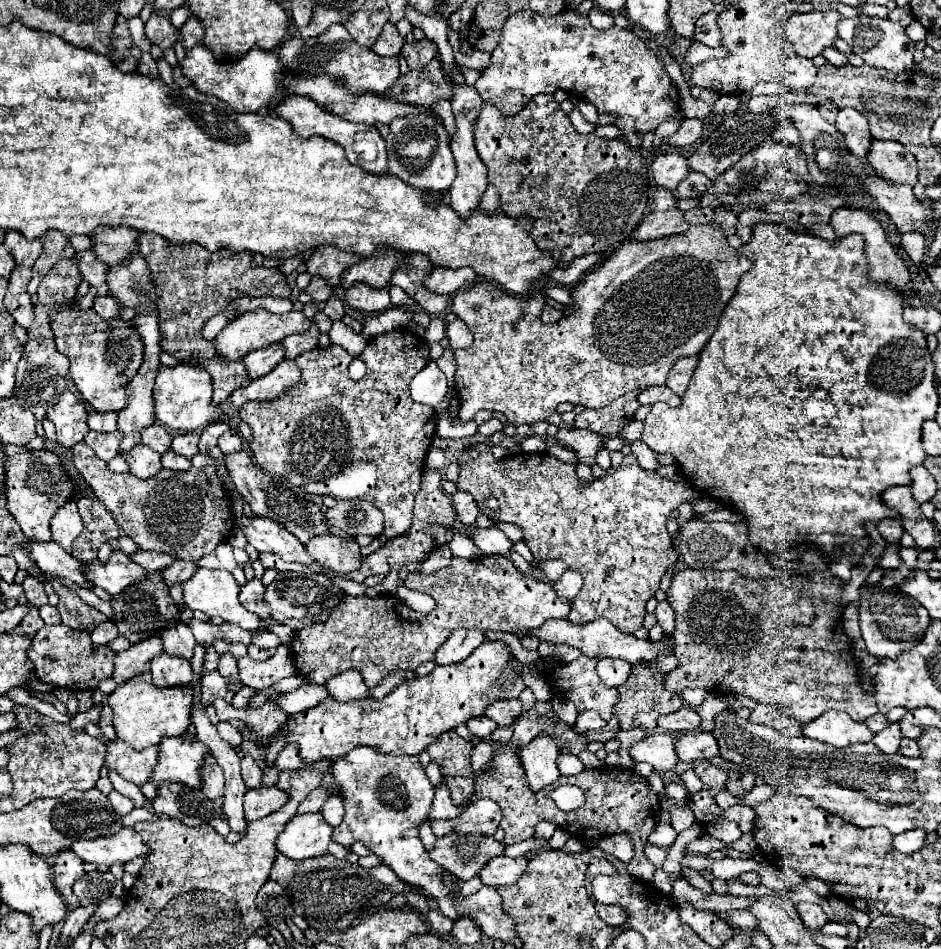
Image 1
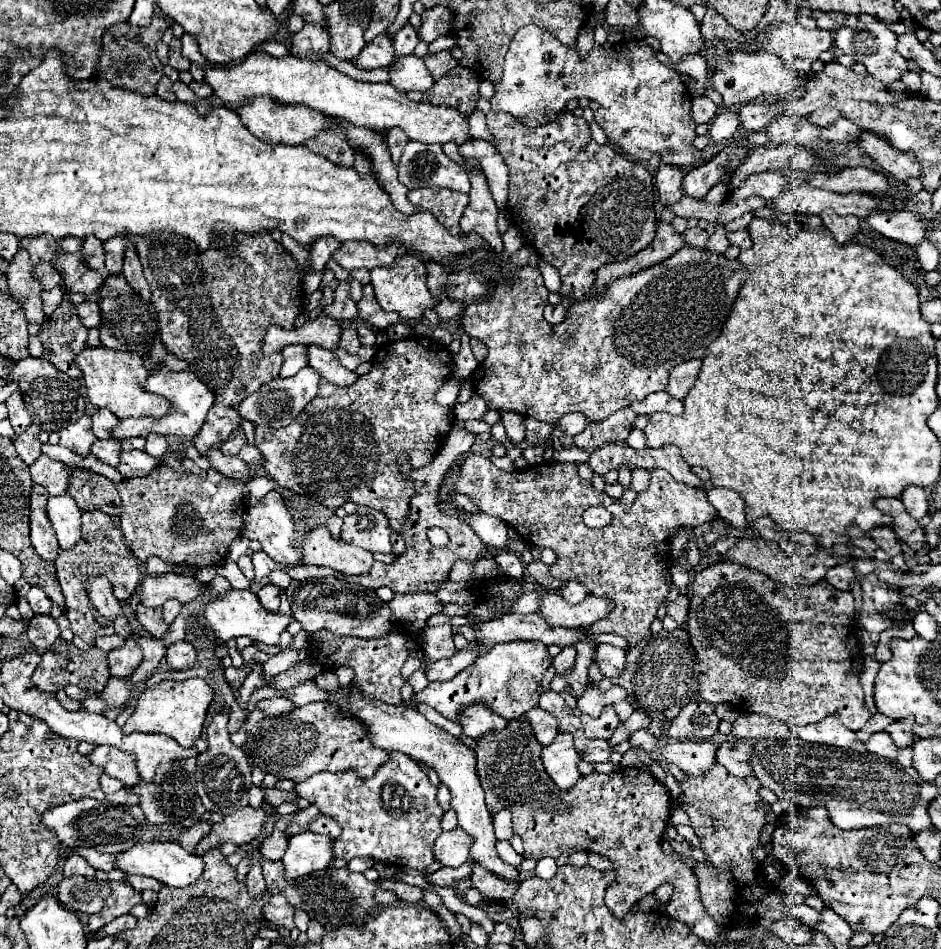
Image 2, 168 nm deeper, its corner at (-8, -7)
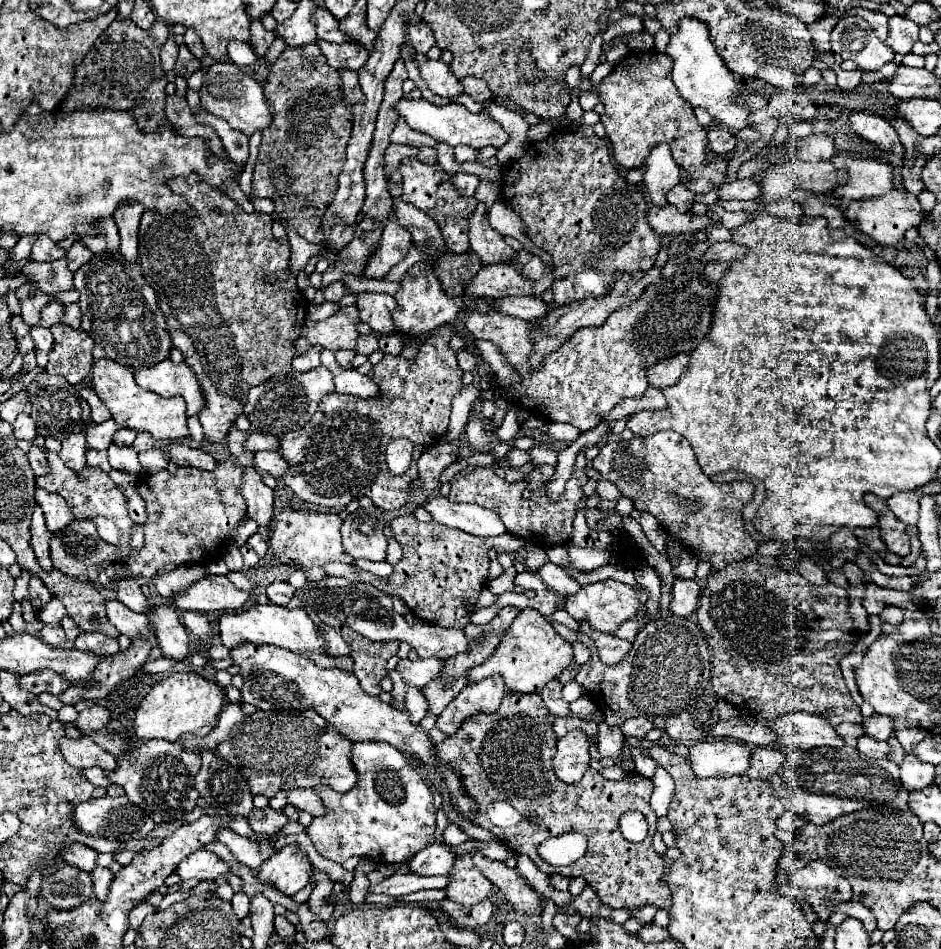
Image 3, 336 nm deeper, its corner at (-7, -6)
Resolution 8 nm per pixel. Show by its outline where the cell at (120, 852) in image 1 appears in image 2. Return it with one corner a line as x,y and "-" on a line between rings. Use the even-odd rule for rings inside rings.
150,841
150,843
138,843
132,849
114,855
116,857
116,869
128,873
128,875
146,875
154,877
170,887
186,887
192,881
196,881
202,875
204,861
200,855
188,855
180,845
176,843
160,843
160,841

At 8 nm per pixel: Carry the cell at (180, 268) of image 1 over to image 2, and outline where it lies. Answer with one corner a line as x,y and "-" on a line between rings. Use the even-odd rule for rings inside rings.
260,231
260,235
254,235
252,239
240,239
240,251
236,251
236,255
220,255
218,251
198,253
196,245
180,235
160,235
160,239
152,239
152,243
148,243
148,239
134,239
134,245
152,289
152,305
160,319
160,337
166,349
178,359
188,361
190,369
216,395
204,427
192,439
196,451
206,455
238,429
242,421
238,413
240,401
278,377
280,355
276,353
268,359
256,359
256,351
260,351
260,339
264,339
266,327
280,325
284,329
294,329
294,319
304,311
298,263
270,237
268,231

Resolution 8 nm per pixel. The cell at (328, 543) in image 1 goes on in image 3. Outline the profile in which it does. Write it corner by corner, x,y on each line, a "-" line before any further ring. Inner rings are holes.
285,508
281,510
281,514
277,514
275,526
269,538
271,556
281,564
301,566
301,568
323,566
329,562
353,564
353,558
341,546
341,534
339,534
341,522
343,522
341,516
335,512
307,512
307,510

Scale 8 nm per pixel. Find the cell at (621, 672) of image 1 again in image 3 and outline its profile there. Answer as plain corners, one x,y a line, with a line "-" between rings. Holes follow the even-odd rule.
579,622
581,630
585,634
591,634
591,638
595,640
597,644
597,650
599,650
599,656
603,658
605,664
617,664
623,660
623,656
631,650
631,642
623,640
623,638
617,638
617,636
609,636
609,634
603,634
603,632
597,632
597,630
591,630
589,632
589,624
585,622

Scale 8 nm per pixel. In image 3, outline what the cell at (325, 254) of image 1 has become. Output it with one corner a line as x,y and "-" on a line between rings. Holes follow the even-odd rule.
393,216
387,220
381,244
367,262
367,278
383,278
395,264
399,264
411,248
411,234

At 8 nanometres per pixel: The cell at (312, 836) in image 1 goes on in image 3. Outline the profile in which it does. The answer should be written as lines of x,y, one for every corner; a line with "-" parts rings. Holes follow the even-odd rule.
285,844
267,860
259,870
261,884
271,884
281,894
293,898
301,888
307,886
309,858
299,850
297,844

